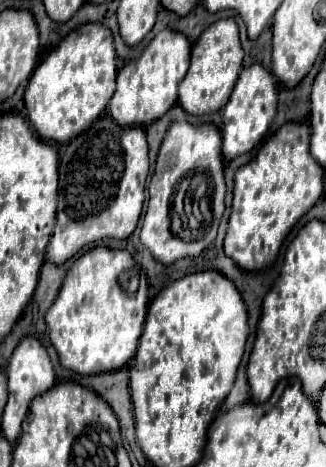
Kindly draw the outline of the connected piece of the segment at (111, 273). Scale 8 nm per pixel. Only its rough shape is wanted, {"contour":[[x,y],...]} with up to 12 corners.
{"contour":[[125,250],[75,260],[45,314],[61,366],[135,354],[147,276]]}

